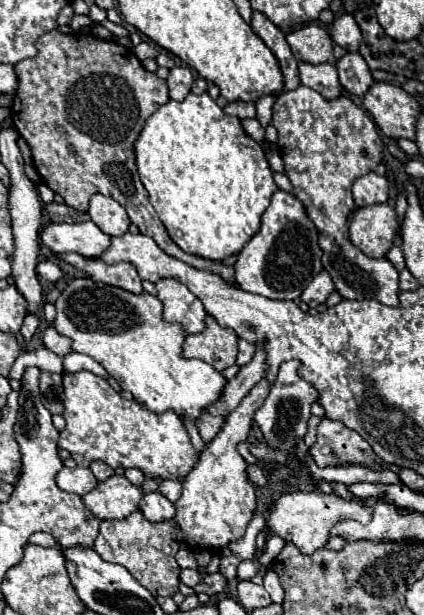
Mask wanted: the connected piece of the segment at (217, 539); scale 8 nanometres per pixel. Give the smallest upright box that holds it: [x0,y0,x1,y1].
[94,380,268,596]

